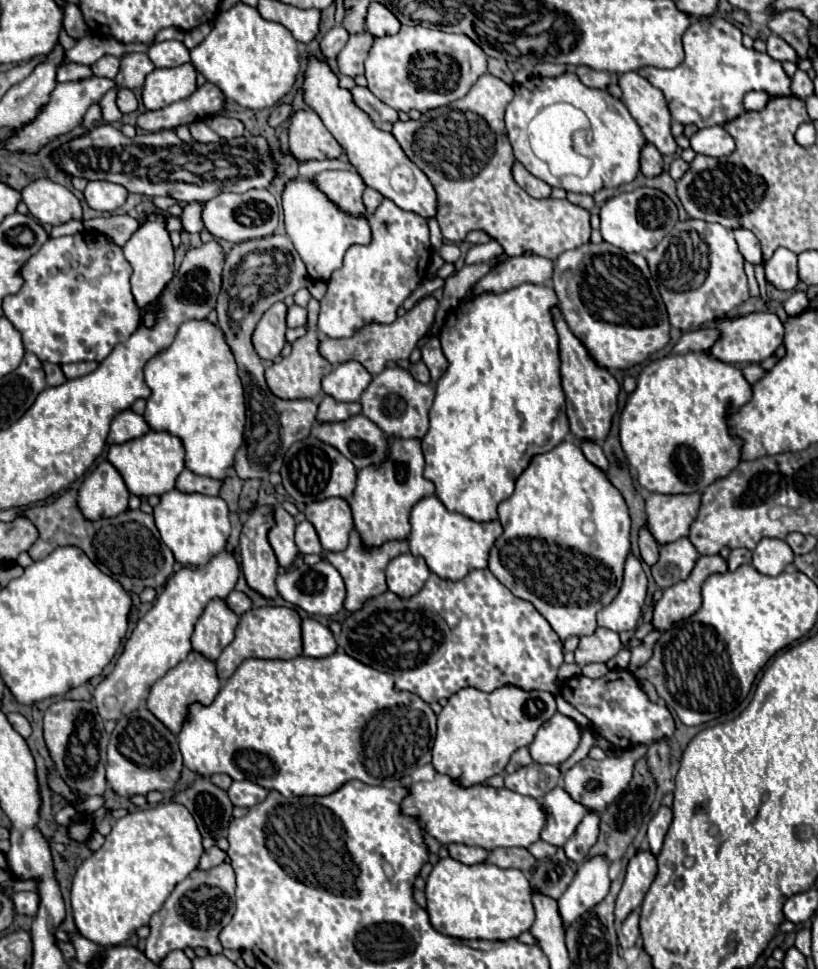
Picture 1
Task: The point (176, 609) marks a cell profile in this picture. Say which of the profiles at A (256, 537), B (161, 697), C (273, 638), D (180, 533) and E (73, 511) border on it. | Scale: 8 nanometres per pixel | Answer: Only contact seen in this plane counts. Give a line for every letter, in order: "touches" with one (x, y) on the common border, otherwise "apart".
A: touches (240, 562)
B: touches (164, 674)
C: apart
D: touches (205, 563)
E: touches (168, 578)

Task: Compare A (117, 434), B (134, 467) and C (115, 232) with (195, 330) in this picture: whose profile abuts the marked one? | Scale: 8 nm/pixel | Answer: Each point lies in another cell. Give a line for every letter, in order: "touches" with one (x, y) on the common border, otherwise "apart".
A: touches (146, 421)
B: touches (179, 438)
C: apart

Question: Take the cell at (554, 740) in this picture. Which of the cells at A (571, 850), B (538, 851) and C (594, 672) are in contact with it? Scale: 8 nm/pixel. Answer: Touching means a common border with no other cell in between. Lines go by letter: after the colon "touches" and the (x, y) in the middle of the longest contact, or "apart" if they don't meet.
A: apart
B: apart
C: apart

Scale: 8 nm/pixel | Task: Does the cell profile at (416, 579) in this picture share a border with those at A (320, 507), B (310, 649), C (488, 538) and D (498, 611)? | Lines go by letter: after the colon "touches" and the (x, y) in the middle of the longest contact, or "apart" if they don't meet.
A: apart
B: apart
C: touches (423, 560)
D: touches (412, 594)

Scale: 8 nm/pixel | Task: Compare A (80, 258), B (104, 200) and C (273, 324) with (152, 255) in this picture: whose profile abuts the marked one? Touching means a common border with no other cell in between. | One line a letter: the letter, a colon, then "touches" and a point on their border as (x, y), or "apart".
A: touches (129, 279)
B: apart
C: apart

